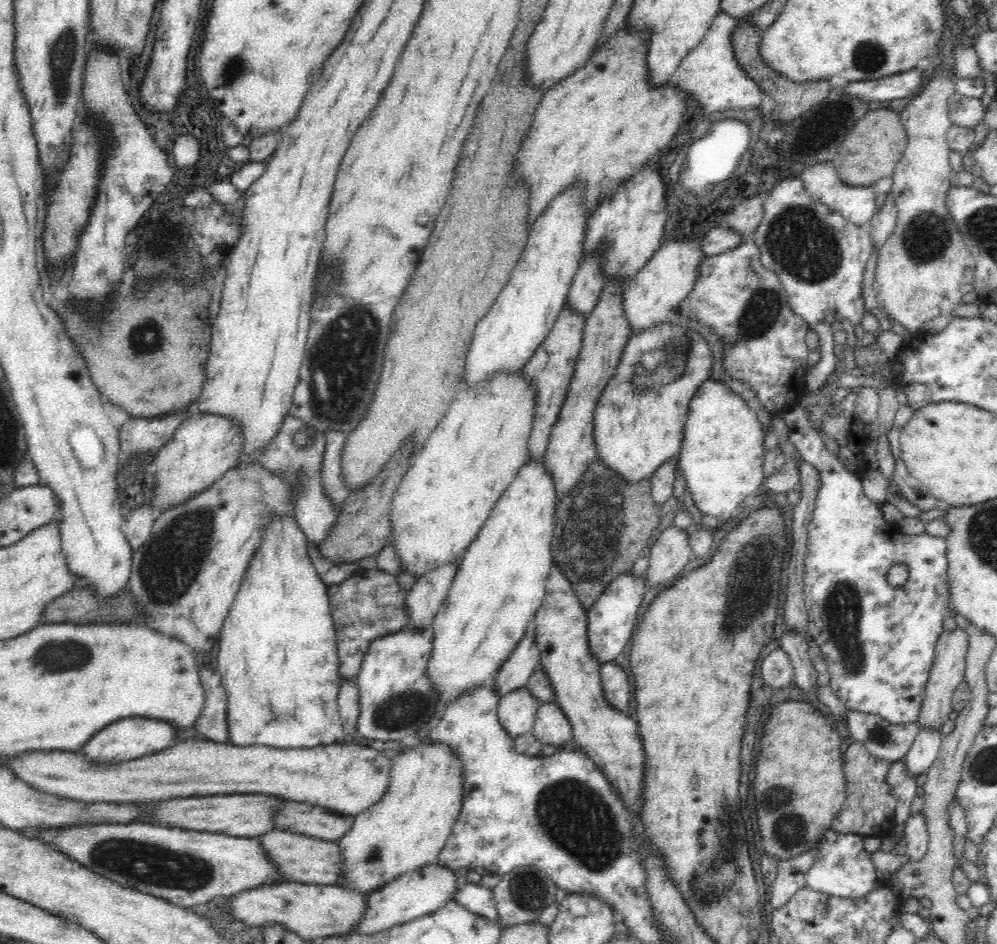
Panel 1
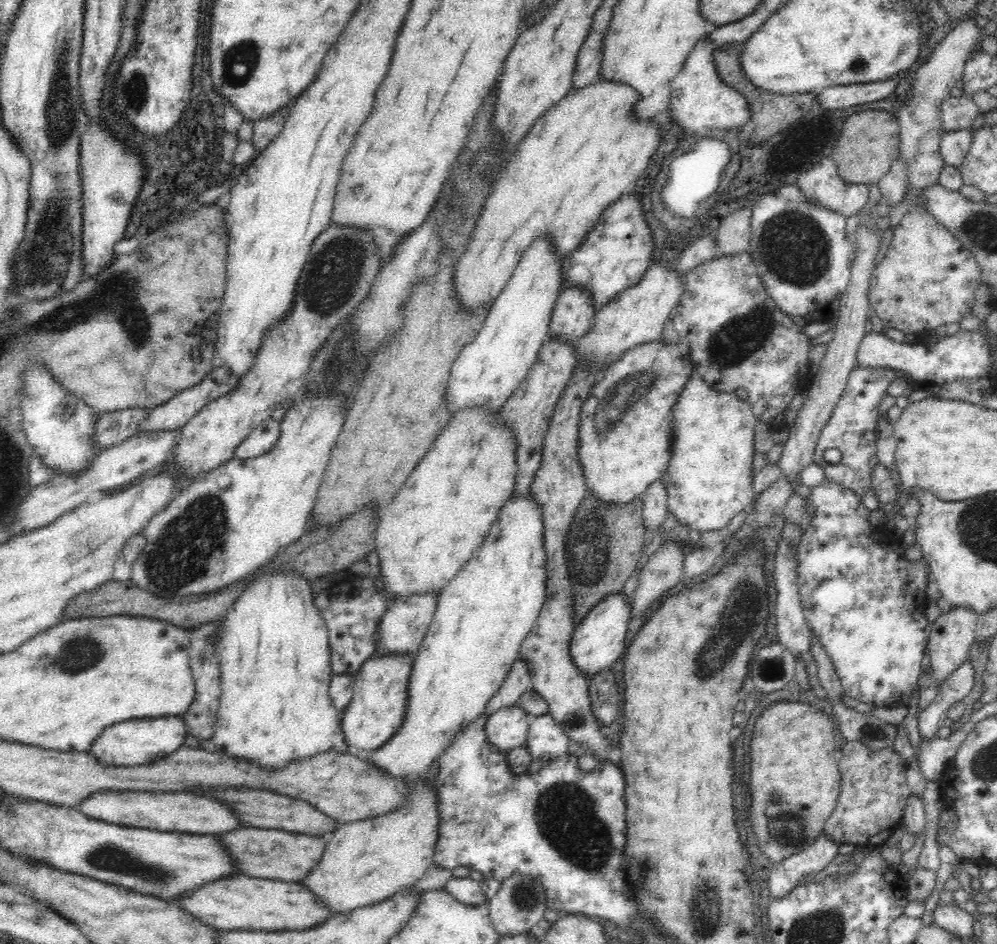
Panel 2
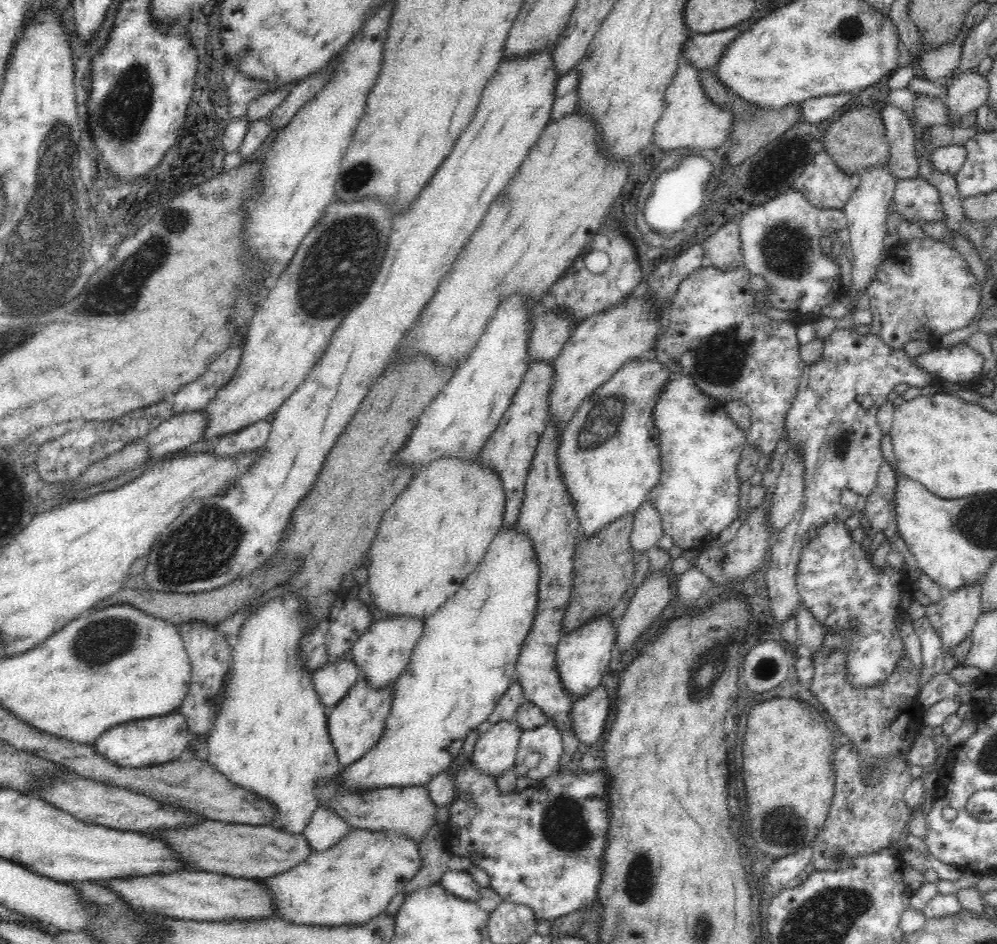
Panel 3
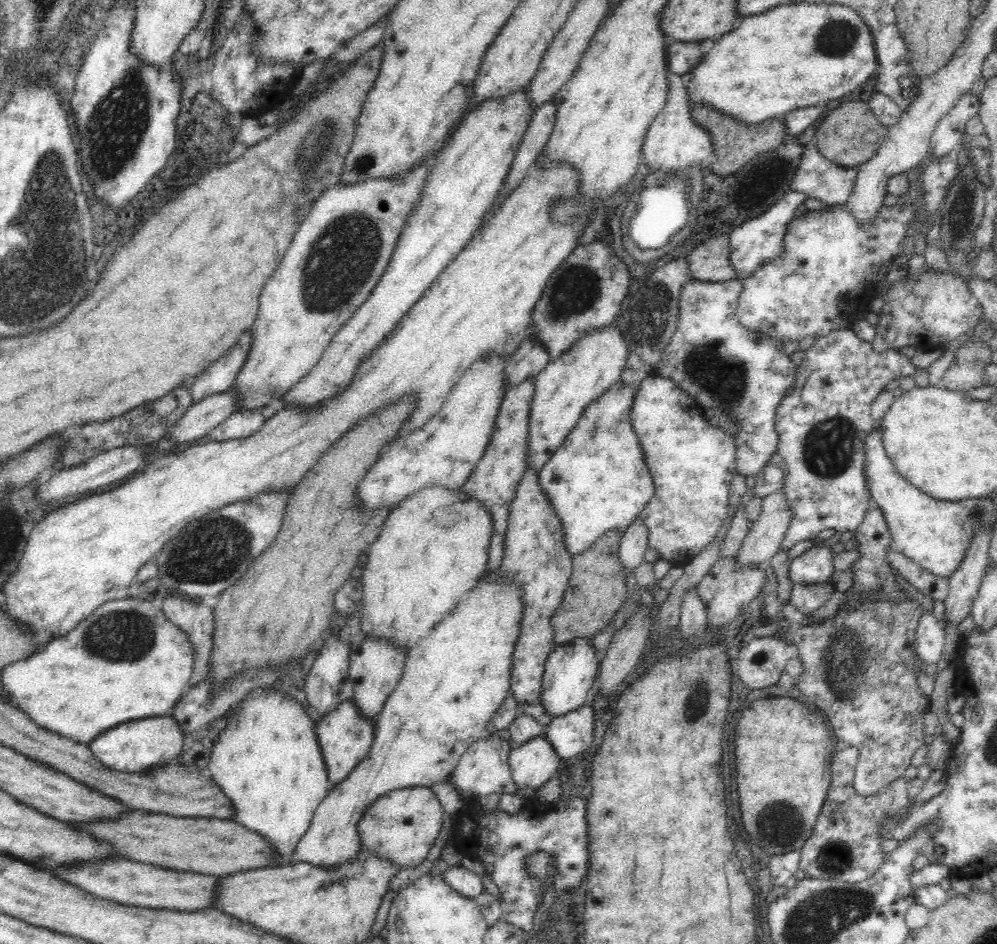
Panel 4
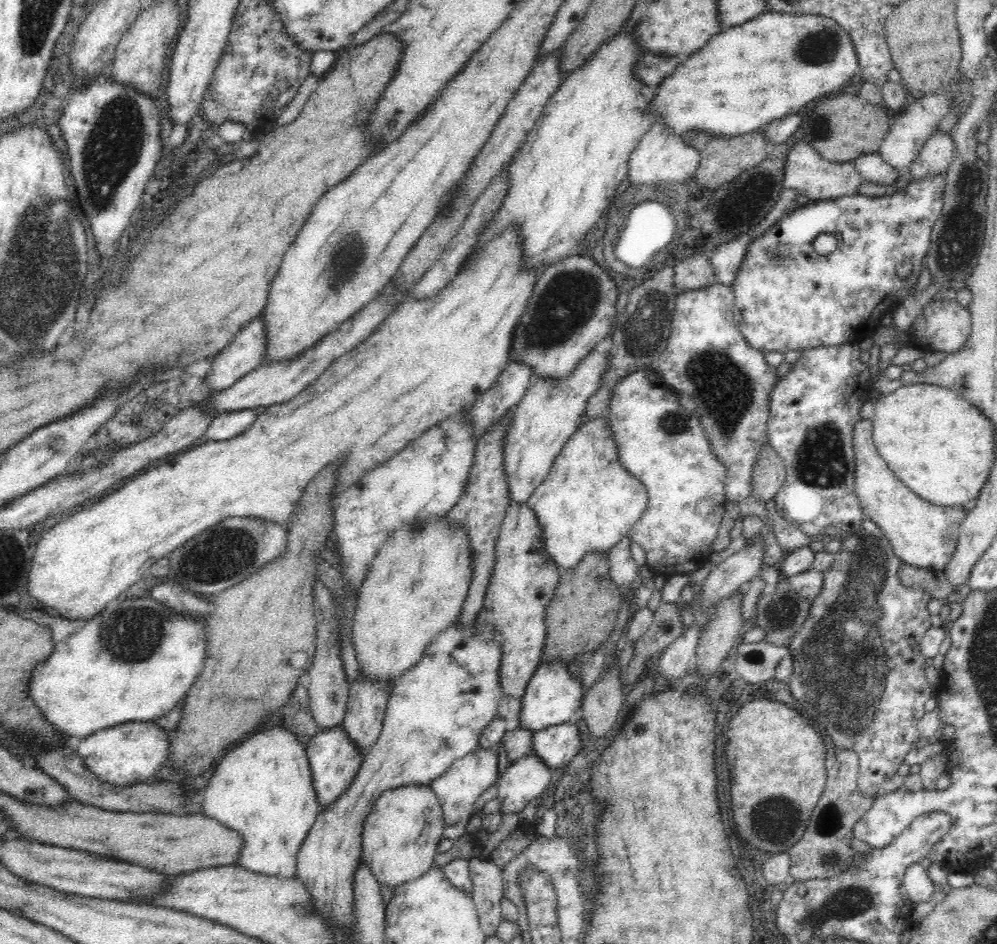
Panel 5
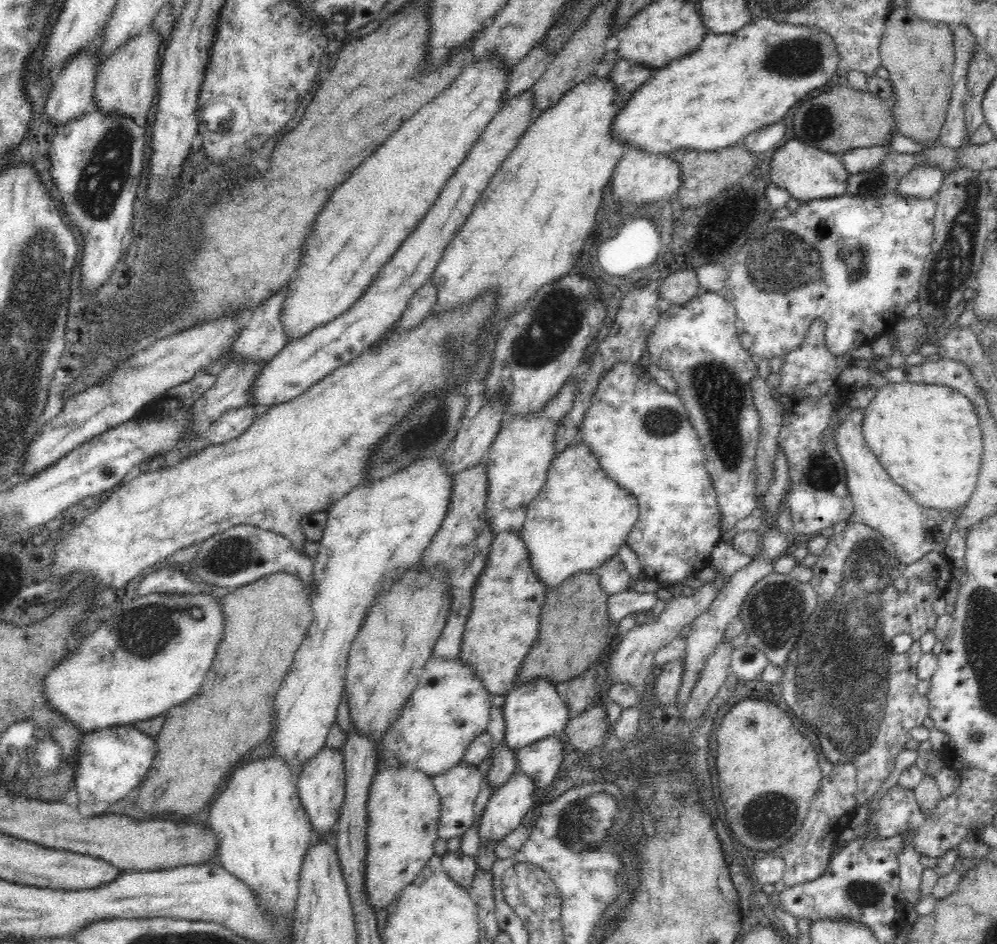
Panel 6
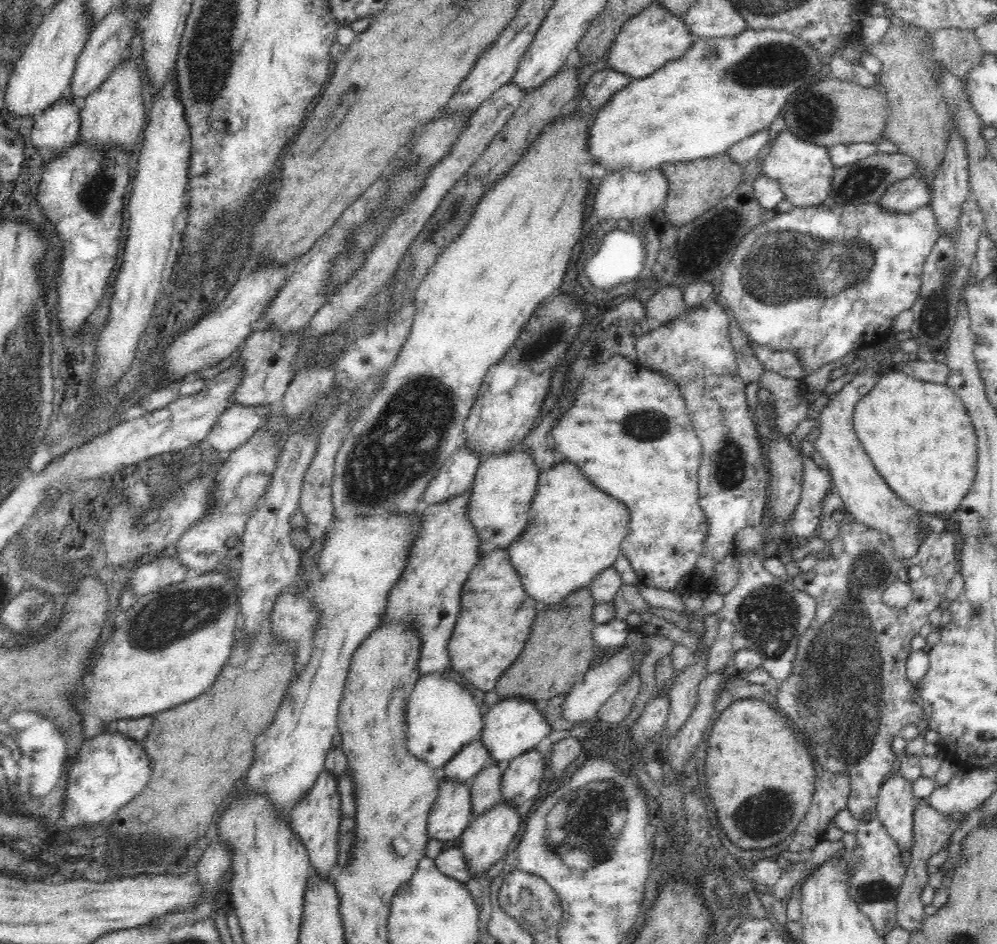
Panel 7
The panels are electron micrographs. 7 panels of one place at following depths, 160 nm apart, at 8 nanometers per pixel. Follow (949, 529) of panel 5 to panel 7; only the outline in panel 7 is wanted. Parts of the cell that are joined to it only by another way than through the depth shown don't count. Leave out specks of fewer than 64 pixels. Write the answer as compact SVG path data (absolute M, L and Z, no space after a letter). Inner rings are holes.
M870 370L857 371L850 381L845 383L838 392L832 393L828 402L820 411L820 434L808 449L816 451L824 457L833 486L836 487L842 499L843 511L850 513L856 521L876 529L892 538L896 556L909 563L910 558L918 552L918 544L925 534L921 526L916 509L905 504L888 487L888 484L875 470L873 463L866 454L864 447L858 441L852 422L852 410L856 402L872 390L876 384L877 376Z

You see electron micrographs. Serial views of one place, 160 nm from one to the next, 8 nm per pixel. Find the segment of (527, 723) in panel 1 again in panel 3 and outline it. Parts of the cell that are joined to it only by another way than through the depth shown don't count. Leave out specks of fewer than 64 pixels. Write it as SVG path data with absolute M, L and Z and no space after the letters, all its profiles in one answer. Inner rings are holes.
M514 720L492 724L473 746L472 767L497 780L503 772L514 767L520 734L522 729Z

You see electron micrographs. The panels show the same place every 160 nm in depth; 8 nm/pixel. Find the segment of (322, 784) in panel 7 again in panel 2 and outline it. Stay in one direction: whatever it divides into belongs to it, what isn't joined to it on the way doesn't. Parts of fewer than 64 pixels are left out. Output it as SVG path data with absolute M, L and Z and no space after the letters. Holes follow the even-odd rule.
M413 654L377 655L364 661L355 673L352 698L341 711L340 727L345 737L348 751L376 750L386 743L400 728L406 714L408 700L408 676L414 662Z

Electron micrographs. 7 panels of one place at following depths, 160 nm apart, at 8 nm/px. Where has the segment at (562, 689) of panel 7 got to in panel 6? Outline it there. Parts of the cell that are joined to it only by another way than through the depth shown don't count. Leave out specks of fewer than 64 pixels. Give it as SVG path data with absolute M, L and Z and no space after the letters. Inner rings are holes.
M595 571L579 572L557 587L548 589L539 616L536 640L520 662L514 686L535 678L546 678L556 686L586 672L602 658L614 626L606 617L608 598Z

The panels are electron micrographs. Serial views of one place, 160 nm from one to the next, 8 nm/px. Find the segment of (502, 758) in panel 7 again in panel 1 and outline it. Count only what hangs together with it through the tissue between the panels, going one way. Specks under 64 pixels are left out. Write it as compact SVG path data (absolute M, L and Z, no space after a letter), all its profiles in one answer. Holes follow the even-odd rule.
M628 571L610 581L604 589L604 593L597 599L597 602L587 611L586 638L588 651L592 657L600 662L614 662L617 656L629 645L636 624L636 611L643 604L643 595L646 592L646 581L634 577Z

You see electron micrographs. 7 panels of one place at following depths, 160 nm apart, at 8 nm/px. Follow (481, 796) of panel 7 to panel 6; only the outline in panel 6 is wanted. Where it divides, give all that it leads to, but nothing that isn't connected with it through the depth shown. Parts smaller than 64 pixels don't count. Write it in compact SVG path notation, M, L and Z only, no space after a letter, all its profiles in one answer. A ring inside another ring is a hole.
M500 744L492 748L490 767L484 770L484 764L480 766L480 773L483 784L490 788L491 792L502 786L516 771L516 753L514 749L508 749L508 746Z

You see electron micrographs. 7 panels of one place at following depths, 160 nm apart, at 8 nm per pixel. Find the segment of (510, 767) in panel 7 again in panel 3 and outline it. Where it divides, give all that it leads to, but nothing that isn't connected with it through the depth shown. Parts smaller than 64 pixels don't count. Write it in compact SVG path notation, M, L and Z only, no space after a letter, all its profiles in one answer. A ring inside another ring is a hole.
M602 686L586 696L578 697L572 703L570 714L568 714L568 724L579 744L592 746L601 740L606 716L608 716L608 706L610 701Z

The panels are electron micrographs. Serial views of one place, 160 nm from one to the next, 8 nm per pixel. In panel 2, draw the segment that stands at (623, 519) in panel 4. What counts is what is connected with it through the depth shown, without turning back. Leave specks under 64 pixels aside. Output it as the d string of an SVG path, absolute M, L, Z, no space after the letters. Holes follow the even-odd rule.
M649 342L627 350L597 379L578 414L578 456L588 493L596 494L605 504L622 506L641 497L654 482L661 480L670 461L672 444L672 406L678 400L684 382L694 375L688 345Z

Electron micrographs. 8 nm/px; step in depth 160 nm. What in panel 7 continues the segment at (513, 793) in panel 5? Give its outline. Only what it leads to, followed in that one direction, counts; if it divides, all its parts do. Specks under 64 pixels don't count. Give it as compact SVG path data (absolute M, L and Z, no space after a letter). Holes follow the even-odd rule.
M501 801L492 810L471 819L466 830L459 836L460 849L462 849L464 863L466 863L466 869L470 873L470 879L483 875L496 861L506 856L506 848L514 840L521 820L520 816L516 814L514 805Z

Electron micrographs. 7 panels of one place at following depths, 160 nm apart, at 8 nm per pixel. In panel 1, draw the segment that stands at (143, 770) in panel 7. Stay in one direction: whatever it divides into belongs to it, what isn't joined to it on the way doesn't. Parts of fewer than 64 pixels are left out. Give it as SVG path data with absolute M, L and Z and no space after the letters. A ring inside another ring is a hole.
M126 717L99 730L90 738L90 741L81 748L81 753L94 762L104 762L106 764L118 764L151 755L179 740L180 728L175 724L160 719L150 719L146 717Z

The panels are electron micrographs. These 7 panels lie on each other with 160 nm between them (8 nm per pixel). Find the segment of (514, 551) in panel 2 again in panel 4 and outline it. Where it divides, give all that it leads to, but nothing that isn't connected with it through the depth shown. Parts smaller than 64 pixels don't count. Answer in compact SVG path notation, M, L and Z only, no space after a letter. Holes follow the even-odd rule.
M496 569L491 577L480 580L472 587L468 598L462 604L458 604L454 610L444 617L433 629L428 633L428 636L420 639L419 643L416 643L406 655L406 662L404 662L404 670L400 677L399 683L392 691L392 694L387 698L382 710L375 718L374 726L374 739L372 746L368 754L355 766L350 774L335 787L330 788L330 791L324 797L324 800L317 806L316 812L313 814L308 830L304 833L304 836L298 841L295 848L292 860L294 863L306 862L314 866L326 867L326 869L335 869L340 865L353 861L357 854L362 850L361 838L359 837L359 830L357 829L360 819L363 817L365 810L377 799L380 795L386 794L391 790L396 789L408 789L413 786L426 786L431 787L433 784L446 779L450 772L454 770L458 764L460 758L466 749L474 742L478 740L486 739L487 724L493 717L493 714L500 708L500 705L504 702L504 699L510 696L510 672L512 670L512 654L514 652L514 646L516 646L516 640L518 640L518 634L520 634L520 620L522 620L523 601L521 600L520 587L516 585L504 585L502 579L500 579L500 571Z

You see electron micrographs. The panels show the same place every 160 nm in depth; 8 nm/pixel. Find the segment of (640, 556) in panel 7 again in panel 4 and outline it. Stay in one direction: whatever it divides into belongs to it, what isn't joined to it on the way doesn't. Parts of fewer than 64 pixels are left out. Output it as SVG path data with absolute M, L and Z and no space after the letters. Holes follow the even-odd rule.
M653 371L646 374L635 388L628 414L655 489L652 499L639 514L649 533L646 545L649 549L656 550L659 559L669 562L672 567L688 564L716 537L728 516L730 488L736 475L734 437L728 435L725 429L706 423L700 413L701 409L674 381Z

